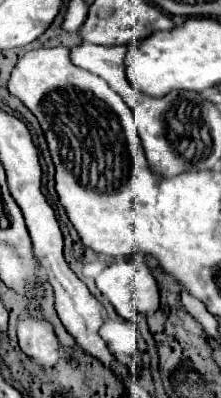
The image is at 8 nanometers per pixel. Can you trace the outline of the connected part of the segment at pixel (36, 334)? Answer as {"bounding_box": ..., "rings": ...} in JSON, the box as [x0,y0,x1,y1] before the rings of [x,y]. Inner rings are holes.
{"bounding_box":[17,315,59,371],"rings":[[[27,315],[17,323],[17,339],[21,351],[43,371],[55,369],[59,361],[59,345],[53,325],[41,317]]]}

